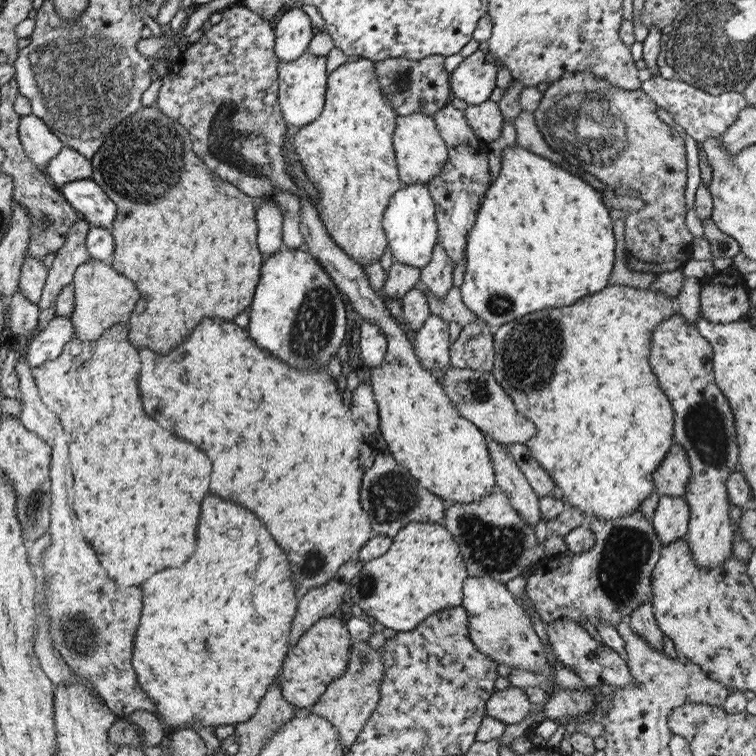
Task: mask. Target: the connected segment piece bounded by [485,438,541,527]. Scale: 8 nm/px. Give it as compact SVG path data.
M490 438L485 440L496 488L505 492L509 506L523 518L523 522L527 526L534 527L541 515L537 506L538 496L533 492L533 488L529 486L529 482L525 480L518 466L515 466L511 456L507 455L507 445L501 445Z

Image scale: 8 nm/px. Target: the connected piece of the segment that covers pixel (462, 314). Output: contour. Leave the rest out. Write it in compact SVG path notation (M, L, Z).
M451 287L447 290L447 294L443 298L435 298L429 290L421 289L426 296L428 302L429 315L434 315L440 320L443 320L449 325L449 323L455 323L460 329L473 325L476 322L476 317L471 310L463 304L459 288Z

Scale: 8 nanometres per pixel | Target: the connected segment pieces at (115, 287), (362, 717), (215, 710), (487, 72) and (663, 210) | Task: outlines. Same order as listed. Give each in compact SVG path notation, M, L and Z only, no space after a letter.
M87 259L75 269L72 278L75 304L68 316L72 325L72 338L79 341L98 340L111 326L127 325L139 294L135 284L123 274L115 272L108 262Z
M353 640L349 646L347 670L343 670L339 678L326 684L325 692L309 706L309 714L321 716L327 722L331 722L331 726L337 730L341 745L349 746L357 738L365 721L377 705L381 677L383 677L383 662L381 662L379 652L364 641Z
M207 494L201 502L201 514L199 514L199 524L197 524L197 548L181 566L165 568L153 573L140 586L141 590L141 612L139 623L133 635L133 652L131 653L131 666L135 670L139 688L147 694L147 698L155 706L155 715L161 723L164 724L164 730L167 733L171 730L183 730L193 728L207 728L210 726L227 726L227 724L236 725L245 722L247 718L254 714L259 699L277 677L281 664L287 652L287 639L291 631L291 619L295 616L295 592L291 582L287 580L289 576L287 570L287 558L285 554L277 548L277 544L271 540L263 524L245 508L235 506L231 502L223 502L217 496Z
M475 50L449 74L450 93L467 105L475 106L485 102L495 88L495 73L499 67L486 61L483 50Z
M587 72L566 73L549 84L532 115L543 140L555 152L563 154L563 166L567 166L567 170L583 170L583 178L590 173L599 182L610 184L605 186L617 186L620 193L635 192L635 197L643 201L638 210L628 209L629 214L625 217L625 252L637 254L625 256L627 267L658 276L679 269L689 260L694 239L684 223L687 209L683 191L687 168L683 139L671 126L658 119L649 97L640 89L623 90Z

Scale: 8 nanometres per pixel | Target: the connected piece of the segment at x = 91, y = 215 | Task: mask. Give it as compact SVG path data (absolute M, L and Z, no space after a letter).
M91 178L66 182L58 191L90 227L110 228L116 214L115 203Z

